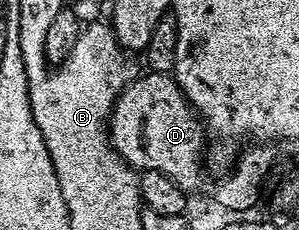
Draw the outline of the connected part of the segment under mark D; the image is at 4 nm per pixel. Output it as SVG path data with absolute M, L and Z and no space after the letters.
M149 71L138 77L136 81L132 81L113 105L113 112L109 118L109 132L113 148L126 165L132 165L138 171L146 169L159 171L175 179L175 183L179 183L179 187L186 191L200 187L203 154L207 149L207 133L196 109L185 97L184 91L177 86L176 77L167 73Z

